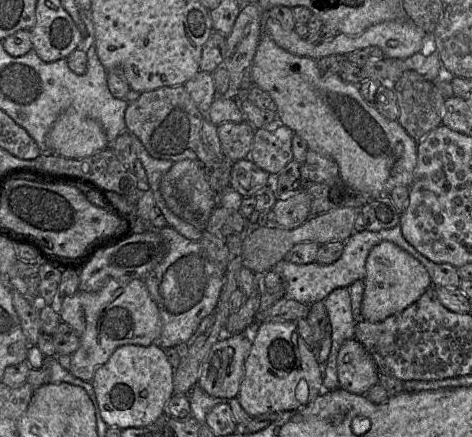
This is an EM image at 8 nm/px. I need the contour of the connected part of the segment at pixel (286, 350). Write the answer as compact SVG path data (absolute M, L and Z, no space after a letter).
M296 322L259 323L252 332L252 347L245 361L244 377L237 398L242 408L252 417L302 409L312 404L324 391L323 380L324 367L318 363L315 352L300 336Z

